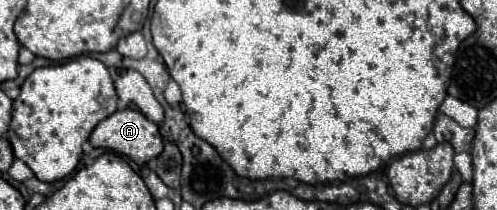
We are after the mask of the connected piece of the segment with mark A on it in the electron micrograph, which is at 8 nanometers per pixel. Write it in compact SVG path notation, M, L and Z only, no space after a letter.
M123 109L115 111L111 117L103 119L91 133L89 137L93 147L103 147L103 149L113 149L121 155L127 155L133 159L137 165L145 165L149 159L157 157L163 151L163 137L159 133L159 125L149 121L141 111L135 109Z

